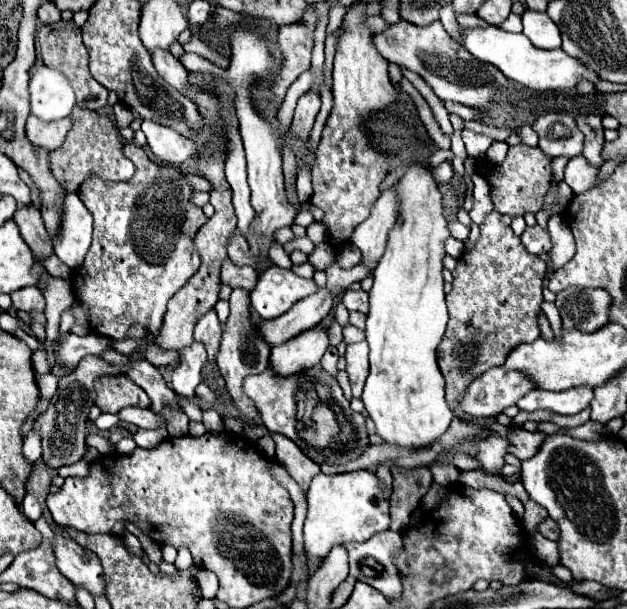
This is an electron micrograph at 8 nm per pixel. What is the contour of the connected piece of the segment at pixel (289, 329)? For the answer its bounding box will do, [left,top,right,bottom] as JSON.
[259,286,335,344]

